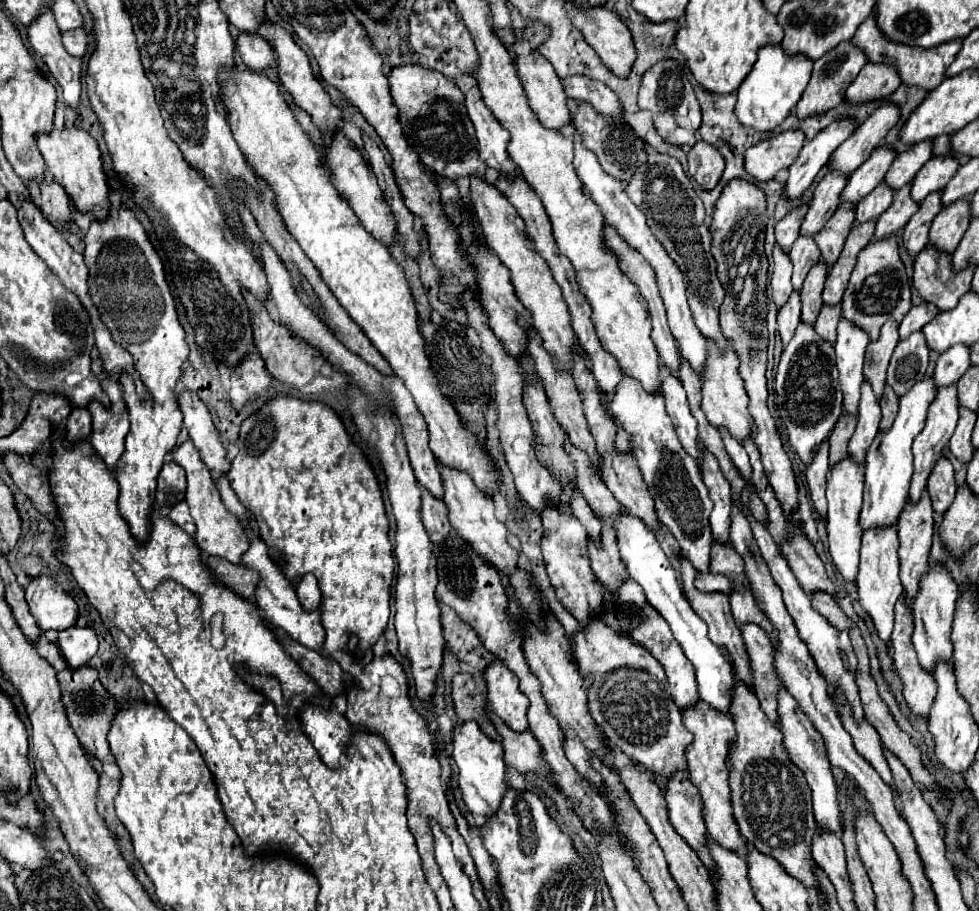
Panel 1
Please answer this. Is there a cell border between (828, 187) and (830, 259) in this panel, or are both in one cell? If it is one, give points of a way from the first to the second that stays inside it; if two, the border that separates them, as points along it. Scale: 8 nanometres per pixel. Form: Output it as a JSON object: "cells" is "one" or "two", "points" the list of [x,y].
{"cells":"two","points":[[813,237],[823,229],[823,226],[825,226],[840,205]]}

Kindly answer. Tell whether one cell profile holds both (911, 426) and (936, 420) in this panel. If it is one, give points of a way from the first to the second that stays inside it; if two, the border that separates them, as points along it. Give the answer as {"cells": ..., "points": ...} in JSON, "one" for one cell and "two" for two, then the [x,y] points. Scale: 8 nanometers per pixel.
{"cells":"two","points":[[908,501],[908,493],[914,470],[912,445],[915,438],[925,427],[928,407],[935,399],[937,389]]}

